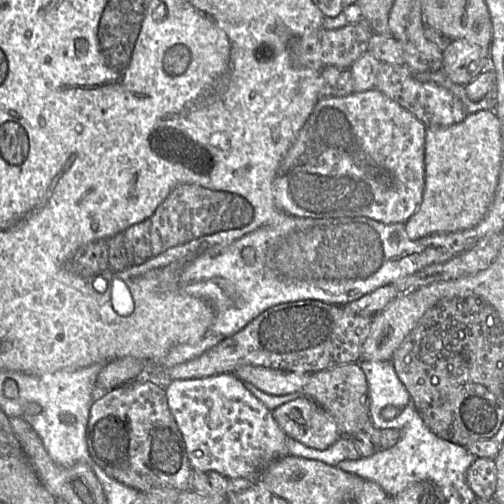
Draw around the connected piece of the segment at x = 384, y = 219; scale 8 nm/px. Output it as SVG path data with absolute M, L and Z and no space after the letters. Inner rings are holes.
M377 89L347 96L323 96L314 106L297 138L285 154L273 181L273 195L281 212L304 218L367 217L384 224L405 223L419 208L425 186L425 137L427 127L410 111Z

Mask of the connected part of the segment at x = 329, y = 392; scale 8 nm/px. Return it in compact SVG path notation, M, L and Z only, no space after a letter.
M351 362L310 374L303 395L314 400L332 417L344 437L363 431L371 419L369 387L360 363Z

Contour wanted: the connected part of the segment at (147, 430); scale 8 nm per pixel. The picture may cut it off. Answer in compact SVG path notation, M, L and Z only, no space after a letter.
M136 379L93 400L87 427L93 460L115 480L140 492L169 487L191 490L186 445L168 407L165 388Z

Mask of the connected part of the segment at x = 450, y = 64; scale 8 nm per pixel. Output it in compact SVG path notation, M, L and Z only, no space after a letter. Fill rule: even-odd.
M462 39L451 40L448 47L443 50L442 71L452 82L465 86L483 72L494 71L489 48L483 49L479 45Z

